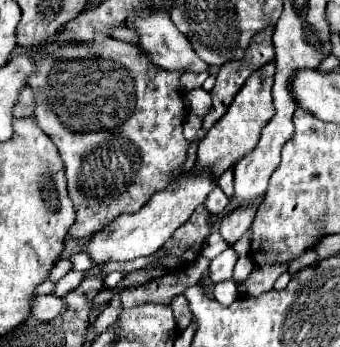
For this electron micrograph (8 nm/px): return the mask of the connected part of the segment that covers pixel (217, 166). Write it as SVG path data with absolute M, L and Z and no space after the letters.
M268 62L250 74L250 78L240 88L238 96L234 96L234 104L230 104L226 116L222 116L204 136L204 140L198 144L196 168L214 168L212 174L220 176L226 168L236 164L258 144L262 126L274 116L274 104L272 104L274 72L276 72L276 64Z

